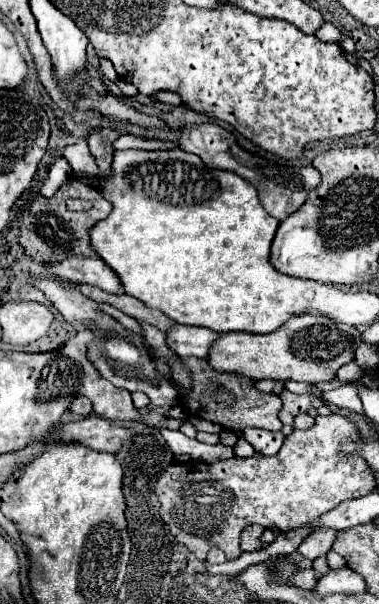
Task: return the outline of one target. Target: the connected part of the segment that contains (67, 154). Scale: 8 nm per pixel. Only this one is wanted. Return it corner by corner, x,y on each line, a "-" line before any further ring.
86,140
67,146
63,156
67,162
71,164
71,168
75,174
93,174
93,176
101,176
95,164
95,158
91,156
91,152

